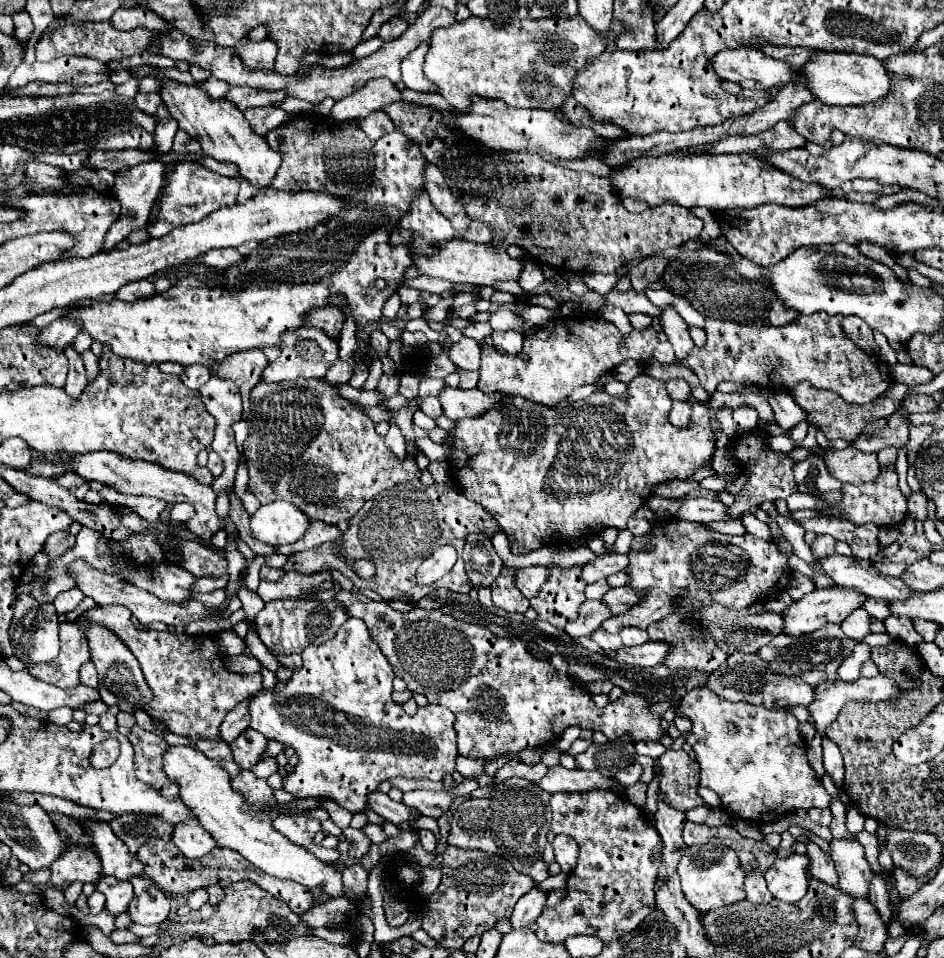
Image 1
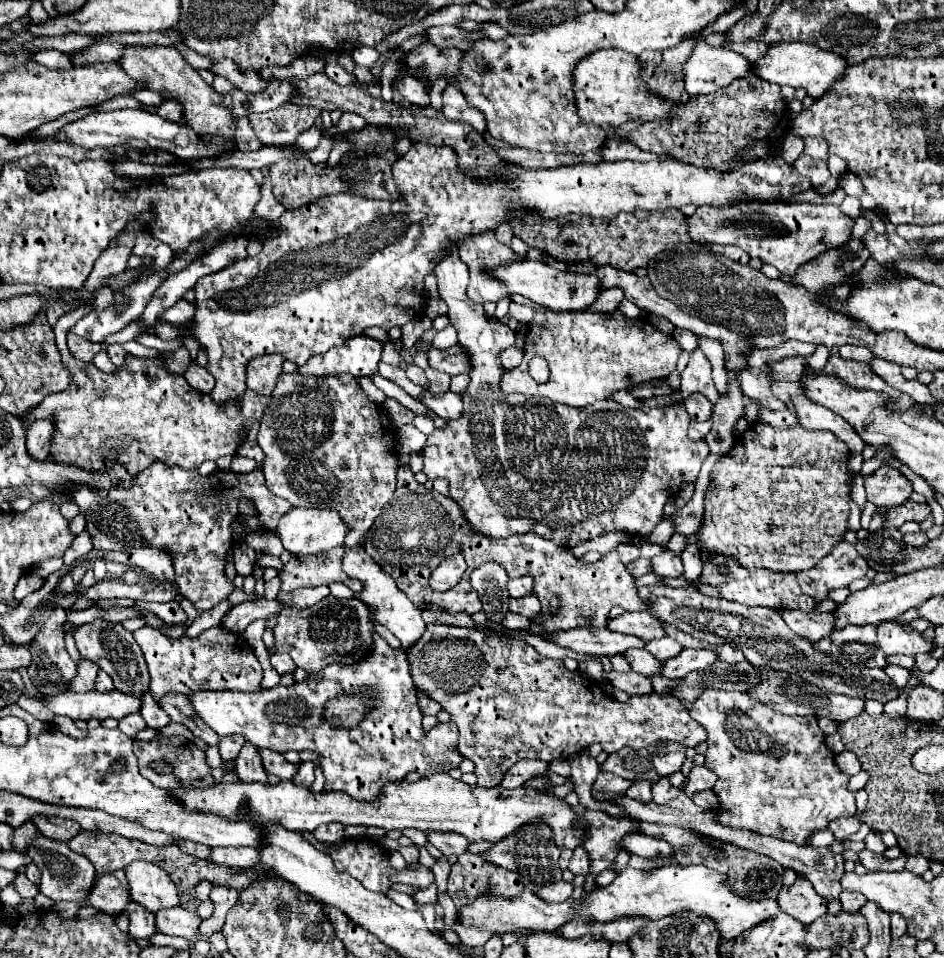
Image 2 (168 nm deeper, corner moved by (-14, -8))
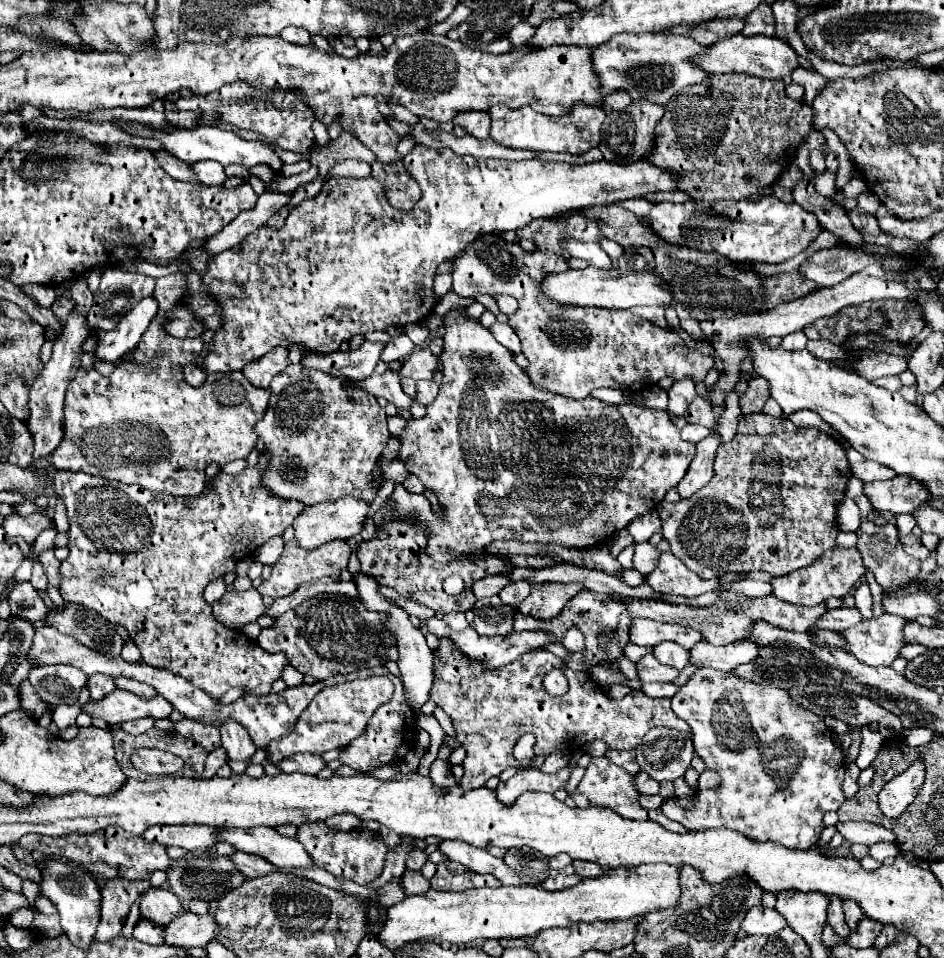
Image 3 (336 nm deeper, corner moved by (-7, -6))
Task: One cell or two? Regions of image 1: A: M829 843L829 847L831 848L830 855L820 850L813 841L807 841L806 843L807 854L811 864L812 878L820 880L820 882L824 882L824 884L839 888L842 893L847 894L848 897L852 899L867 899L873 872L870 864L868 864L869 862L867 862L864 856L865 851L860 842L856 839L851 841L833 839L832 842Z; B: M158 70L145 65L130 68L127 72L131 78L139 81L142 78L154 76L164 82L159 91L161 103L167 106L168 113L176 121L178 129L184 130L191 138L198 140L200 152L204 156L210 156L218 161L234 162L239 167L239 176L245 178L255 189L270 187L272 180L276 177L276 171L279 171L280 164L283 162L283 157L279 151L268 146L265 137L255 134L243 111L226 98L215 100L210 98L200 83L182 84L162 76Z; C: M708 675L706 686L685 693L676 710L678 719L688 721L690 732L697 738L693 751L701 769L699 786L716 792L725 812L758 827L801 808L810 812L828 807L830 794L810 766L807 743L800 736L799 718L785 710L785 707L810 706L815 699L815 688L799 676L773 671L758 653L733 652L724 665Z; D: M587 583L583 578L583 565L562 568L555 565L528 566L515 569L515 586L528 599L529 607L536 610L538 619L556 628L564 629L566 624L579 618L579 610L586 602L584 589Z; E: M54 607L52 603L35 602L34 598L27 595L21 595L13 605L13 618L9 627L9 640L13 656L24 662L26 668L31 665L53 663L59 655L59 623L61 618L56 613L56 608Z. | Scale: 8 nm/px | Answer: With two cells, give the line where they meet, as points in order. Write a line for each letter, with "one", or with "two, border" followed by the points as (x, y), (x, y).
A: two, border (830, 855), (837, 873), (837, 886)
B: one
C: two, border (705, 686), (729, 701), (747, 701), (769, 708), (784, 708)
D: two, border (549, 567), (547, 579), (538, 592), (528, 600)
E: one

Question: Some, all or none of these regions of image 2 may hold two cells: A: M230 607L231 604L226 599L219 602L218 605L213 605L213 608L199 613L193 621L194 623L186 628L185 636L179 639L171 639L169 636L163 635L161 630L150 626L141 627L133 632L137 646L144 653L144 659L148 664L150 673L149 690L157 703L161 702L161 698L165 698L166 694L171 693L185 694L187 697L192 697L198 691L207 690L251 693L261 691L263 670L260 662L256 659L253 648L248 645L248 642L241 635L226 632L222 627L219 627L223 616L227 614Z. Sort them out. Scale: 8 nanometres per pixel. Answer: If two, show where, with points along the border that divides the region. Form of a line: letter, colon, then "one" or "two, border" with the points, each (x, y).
A: two, border (218, 627), (208, 627), (193, 638), (185, 636)

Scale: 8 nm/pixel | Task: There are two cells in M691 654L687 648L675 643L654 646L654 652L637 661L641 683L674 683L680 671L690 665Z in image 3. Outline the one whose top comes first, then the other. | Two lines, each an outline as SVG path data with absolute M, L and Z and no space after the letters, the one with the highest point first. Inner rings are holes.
M661 643L654 646L653 656L659 659L661 664L672 666L681 671L690 665L691 654L687 648L675 643Z
M653 653L644 656L639 662L637 661L636 665L641 683L674 683L680 674L677 668L661 664Z

